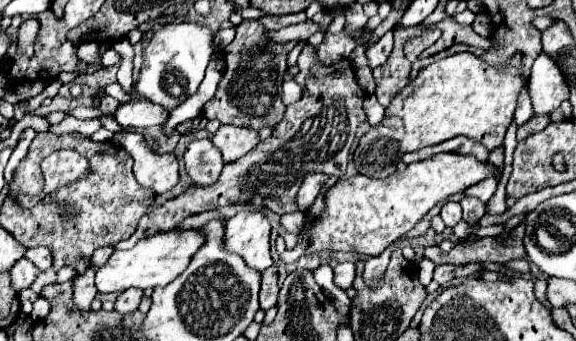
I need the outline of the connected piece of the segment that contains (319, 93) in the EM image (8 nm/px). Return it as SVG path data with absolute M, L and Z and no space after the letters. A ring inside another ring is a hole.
M308 42L302 48L298 66L300 72L294 80L304 90L302 98L286 108L286 114L282 122L274 128L272 136L258 142L238 162L226 164L218 178L218 184L210 188L190 188L184 194L158 206L154 212L144 214L136 232L128 240L116 244L118 250L132 248L138 240L146 236L170 232L182 218L204 210L214 210L216 206L248 204L254 208L268 208L278 214L296 212L296 194L306 174L324 172L328 176L342 176L346 172L348 154L356 138L356 130L362 122L366 122L366 114L362 108L366 92L360 88L350 60L322 66L318 62L316 48Z

